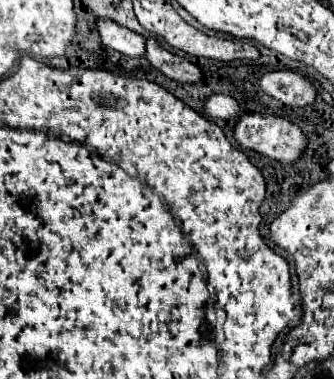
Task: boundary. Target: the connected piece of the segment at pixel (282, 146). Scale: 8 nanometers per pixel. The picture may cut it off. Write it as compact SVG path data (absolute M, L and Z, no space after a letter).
M242 113L234 125L234 139L240 143L240 147L244 149L250 149L250 151L256 151L264 157L270 157L274 161L280 161L280 163L296 163L306 145L308 145L308 137L306 133L290 123L288 119L284 117L278 117L278 115L270 115L270 113Z

